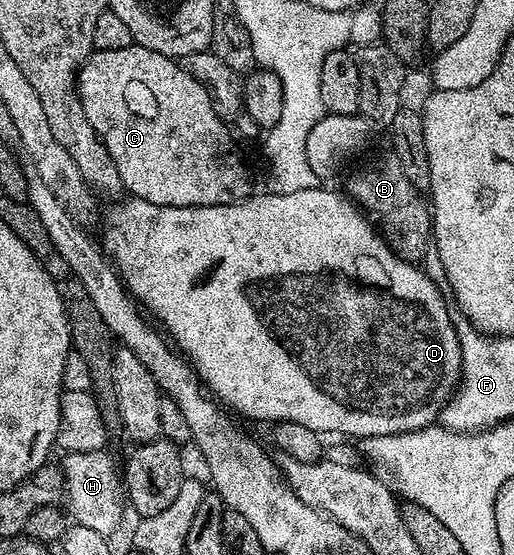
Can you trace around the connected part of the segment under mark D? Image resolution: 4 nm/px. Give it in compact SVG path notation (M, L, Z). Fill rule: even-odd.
M319 186L303 191L268 193L256 193L244 202L228 206L162 206L127 196L119 200L124 202L117 203L104 216L101 246L131 298L140 307L148 306L155 313L154 321L182 351L202 383L237 413L255 422L305 424L305 428L318 430L323 436L348 434L351 440L424 430L432 425L443 398L447 398L447 390L451 390L451 382L459 383L462 366L456 319L447 311L447 302L438 284L425 271L419 270L423 268L416 263L400 258L392 250L391 243L373 225L372 219L346 193L338 194Z

